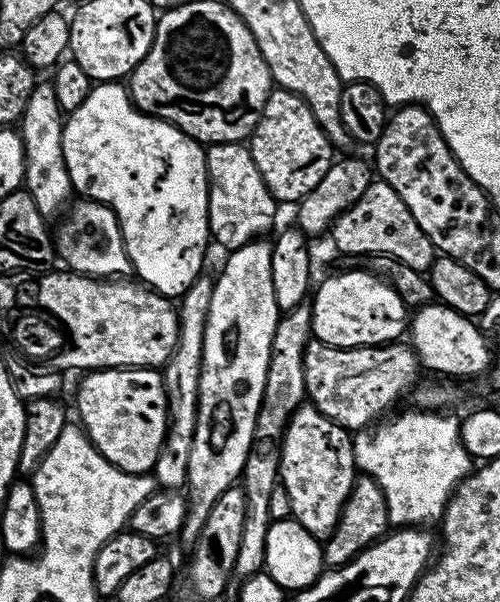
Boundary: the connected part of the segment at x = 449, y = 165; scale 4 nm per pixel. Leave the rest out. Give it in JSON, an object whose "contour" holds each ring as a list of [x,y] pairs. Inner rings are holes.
{"contour":[[[422,105],[399,106],[385,125],[384,134],[377,142],[374,152],[376,152],[374,167],[377,176],[386,183],[390,183],[392,188],[396,185],[476,185],[449,149],[431,113]]]}

